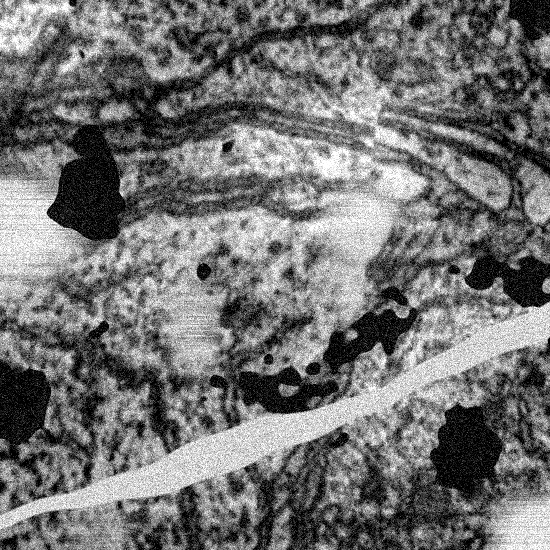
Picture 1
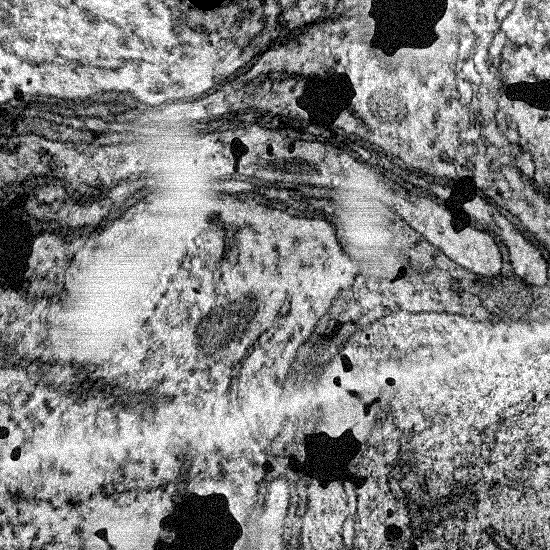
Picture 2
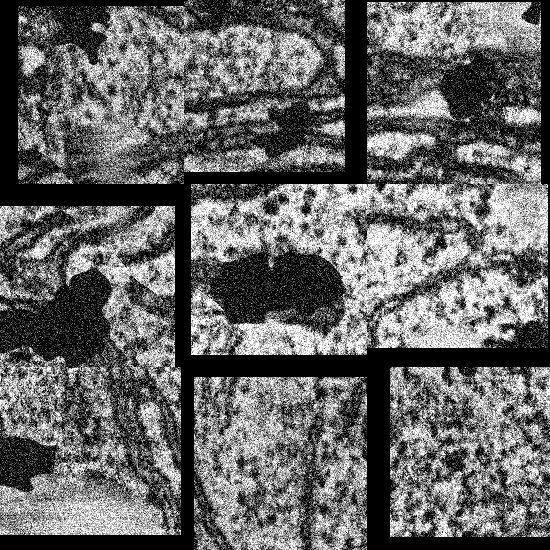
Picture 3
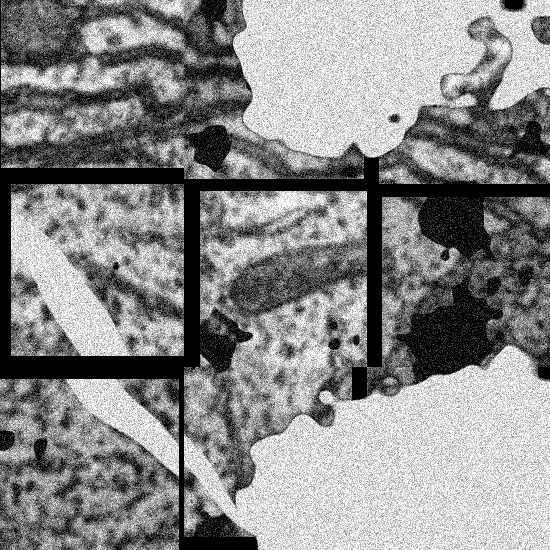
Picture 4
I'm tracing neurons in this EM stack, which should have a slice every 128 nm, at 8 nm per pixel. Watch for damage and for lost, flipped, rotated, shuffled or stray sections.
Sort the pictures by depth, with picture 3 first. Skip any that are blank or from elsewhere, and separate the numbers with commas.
3, 4, 1, 2

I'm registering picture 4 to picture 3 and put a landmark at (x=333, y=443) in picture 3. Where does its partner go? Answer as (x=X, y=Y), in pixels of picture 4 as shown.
(x=227, y=445)

